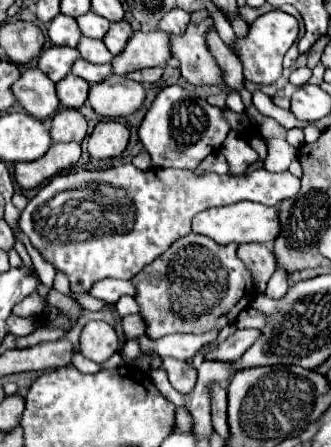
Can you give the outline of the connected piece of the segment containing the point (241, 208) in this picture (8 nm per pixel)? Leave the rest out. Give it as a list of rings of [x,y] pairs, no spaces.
[[[237,202],[231,206],[219,206],[219,208],[207,208],[193,218],[193,232],[203,234],[219,244],[249,244],[249,242],[259,242],[267,244],[273,242],[275,236],[279,234],[279,218],[277,218],[277,208],[269,208],[257,202]]]

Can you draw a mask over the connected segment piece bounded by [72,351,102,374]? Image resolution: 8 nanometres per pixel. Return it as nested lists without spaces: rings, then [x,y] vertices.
[[[78,351],[74,352],[72,363],[80,372],[83,372],[84,374],[95,374],[102,370],[102,365],[91,360],[87,360]]]

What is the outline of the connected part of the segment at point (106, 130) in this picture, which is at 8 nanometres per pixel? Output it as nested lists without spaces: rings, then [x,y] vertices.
[[[117,120],[99,122],[89,134],[89,154],[93,160],[121,156],[129,142],[129,130]]]

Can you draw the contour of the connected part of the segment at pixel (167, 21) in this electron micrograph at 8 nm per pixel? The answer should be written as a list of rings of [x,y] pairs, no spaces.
[[[173,8],[171,12],[167,12],[167,16],[163,16],[163,20],[159,20],[159,30],[167,34],[181,34],[187,28],[187,22],[189,14],[181,8]]]

